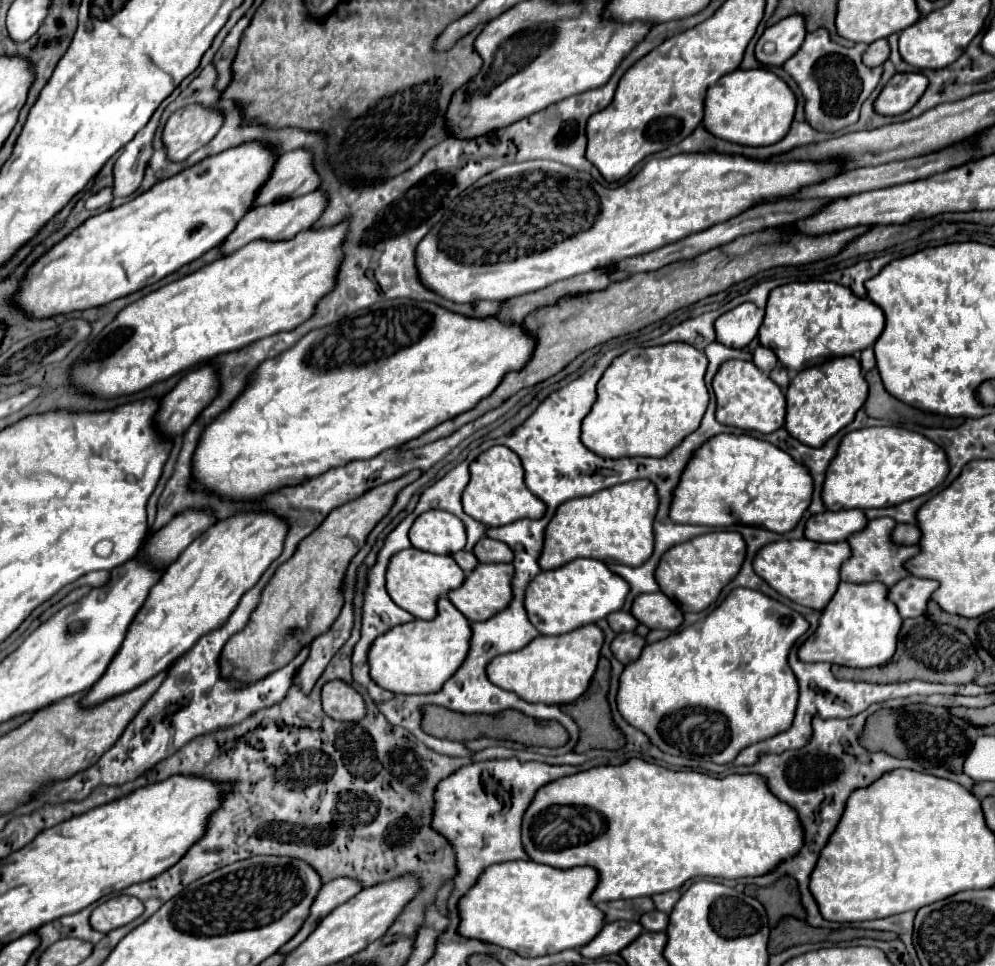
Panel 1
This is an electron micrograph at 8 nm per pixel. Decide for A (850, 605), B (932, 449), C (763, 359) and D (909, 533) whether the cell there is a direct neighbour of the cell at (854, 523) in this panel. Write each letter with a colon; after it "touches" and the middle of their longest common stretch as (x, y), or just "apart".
A: apart
B: touches (845, 508)
C: apart
D: apart

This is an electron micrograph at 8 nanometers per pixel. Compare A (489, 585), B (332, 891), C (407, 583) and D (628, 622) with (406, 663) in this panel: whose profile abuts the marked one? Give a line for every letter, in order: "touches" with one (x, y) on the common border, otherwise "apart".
A: touches (457, 609)
B: apart
C: touches (435, 611)
D: apart

